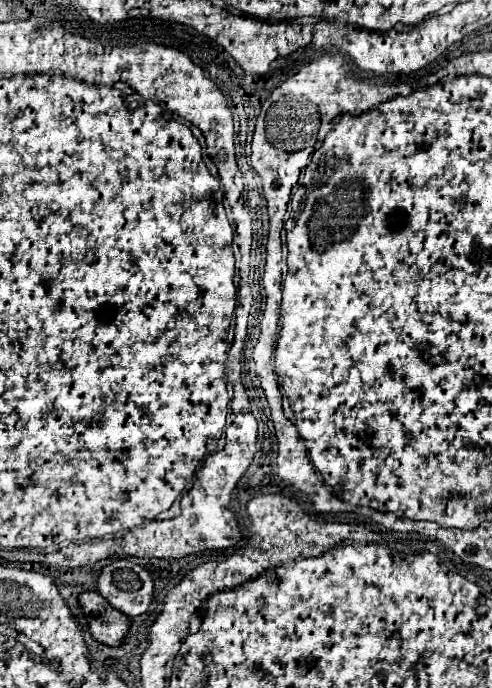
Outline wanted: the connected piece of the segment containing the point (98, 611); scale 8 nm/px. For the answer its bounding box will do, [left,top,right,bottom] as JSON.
[78,591,130,645]

